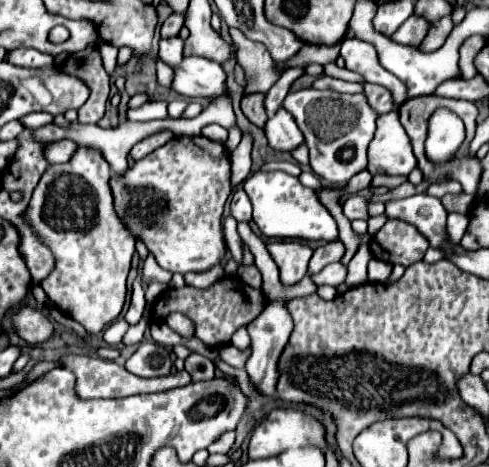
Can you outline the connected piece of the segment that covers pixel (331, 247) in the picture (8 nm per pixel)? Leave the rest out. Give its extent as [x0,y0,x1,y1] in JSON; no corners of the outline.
[308,240,346,276]

